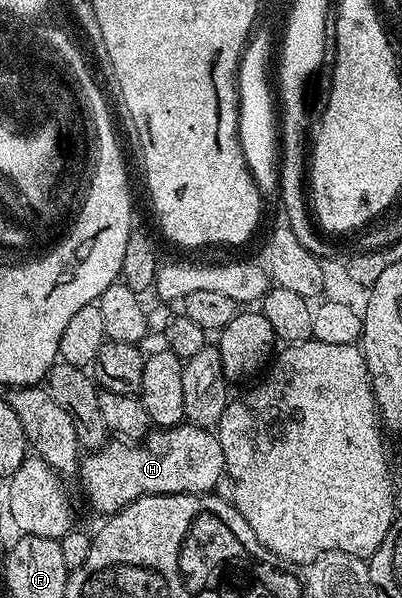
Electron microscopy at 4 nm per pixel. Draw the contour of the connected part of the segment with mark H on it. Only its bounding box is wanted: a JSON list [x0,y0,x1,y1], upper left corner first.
[77,423,225,514]

